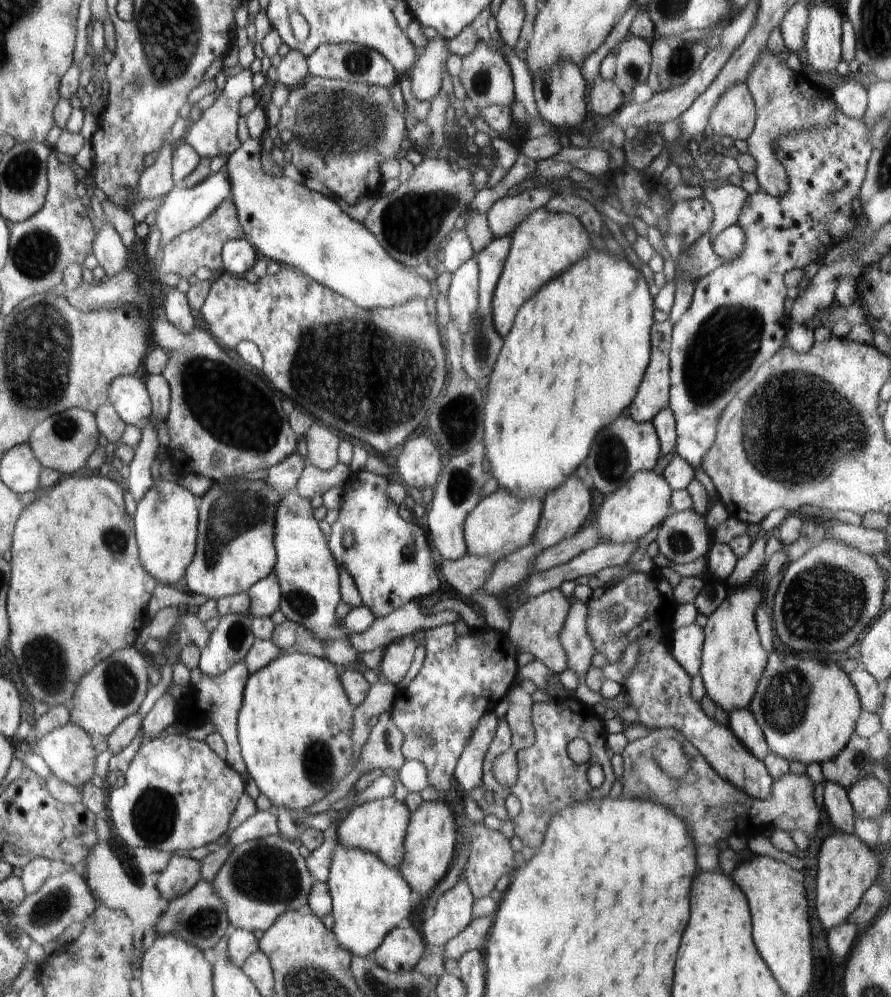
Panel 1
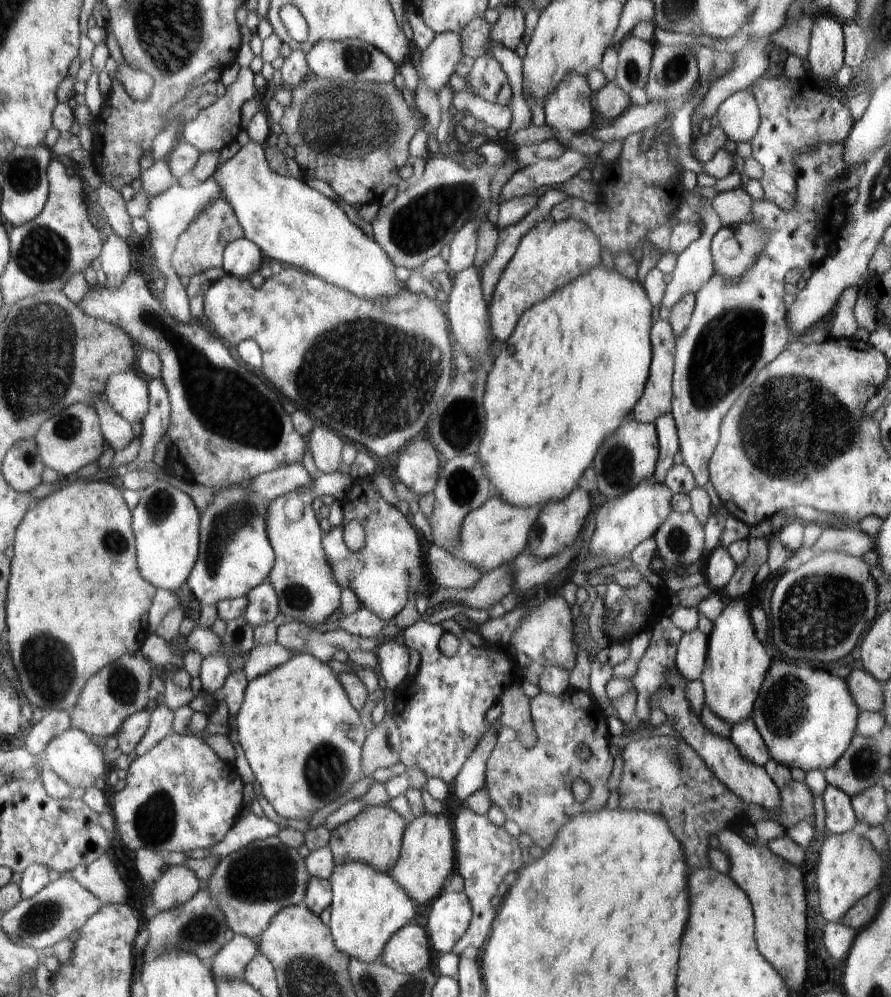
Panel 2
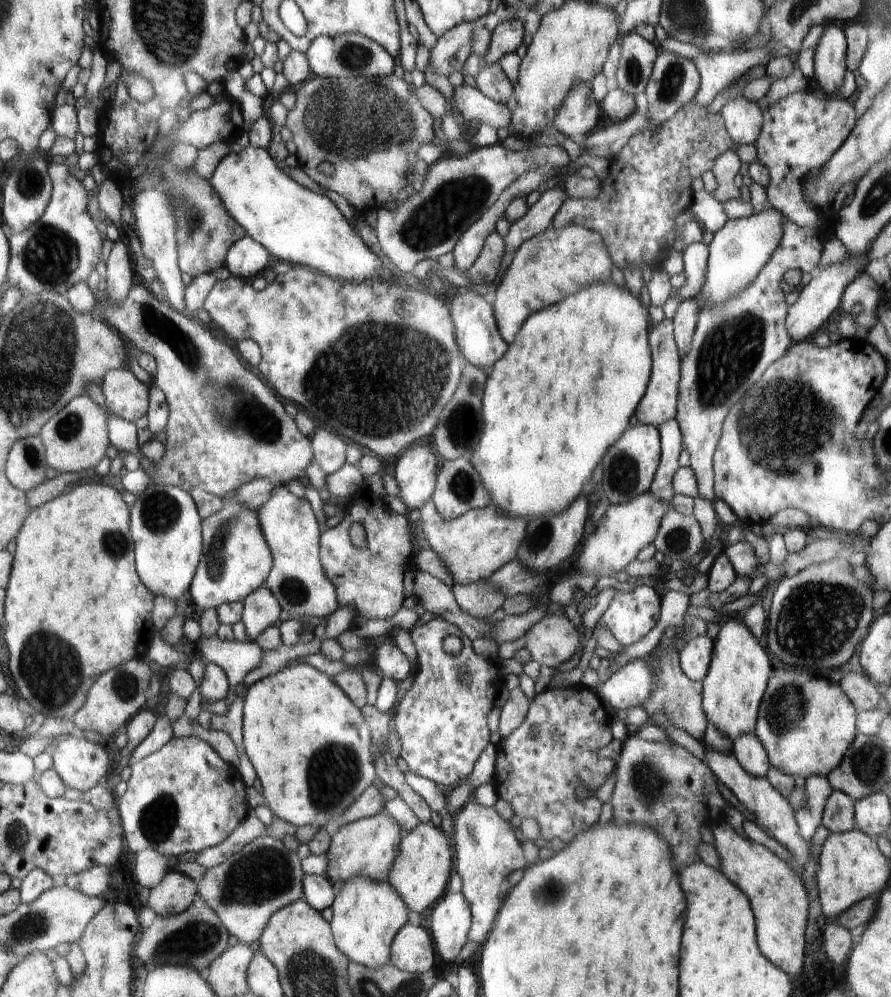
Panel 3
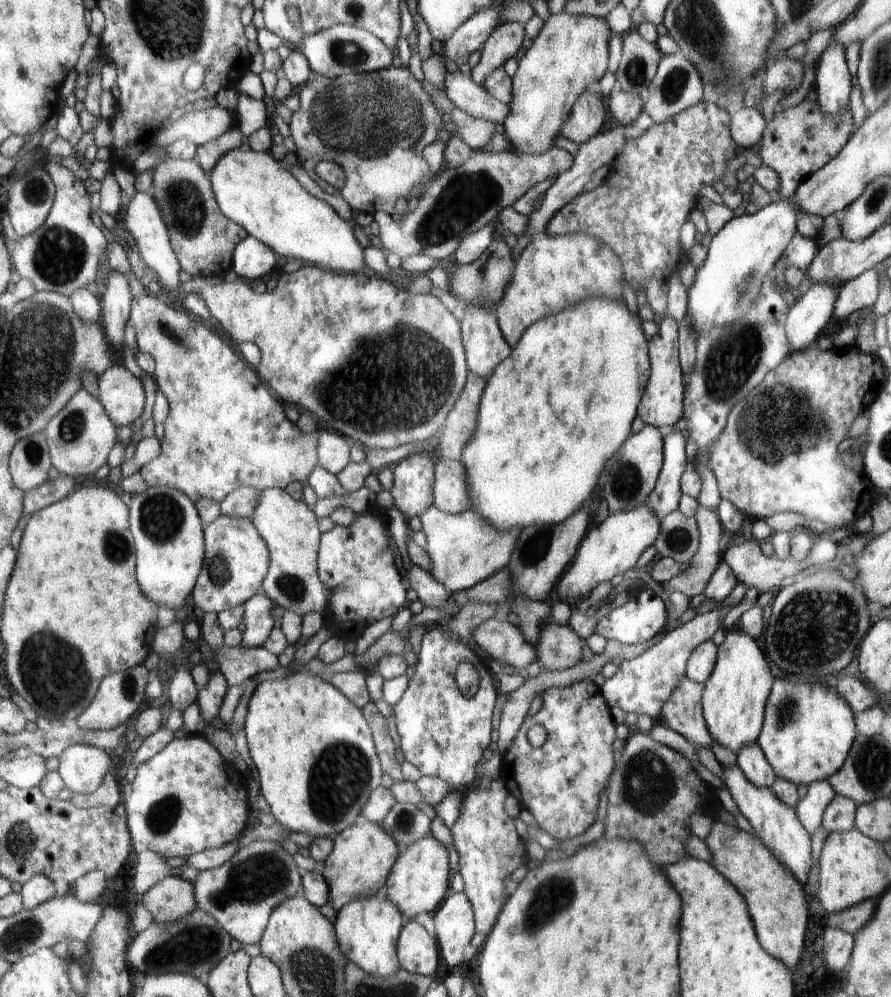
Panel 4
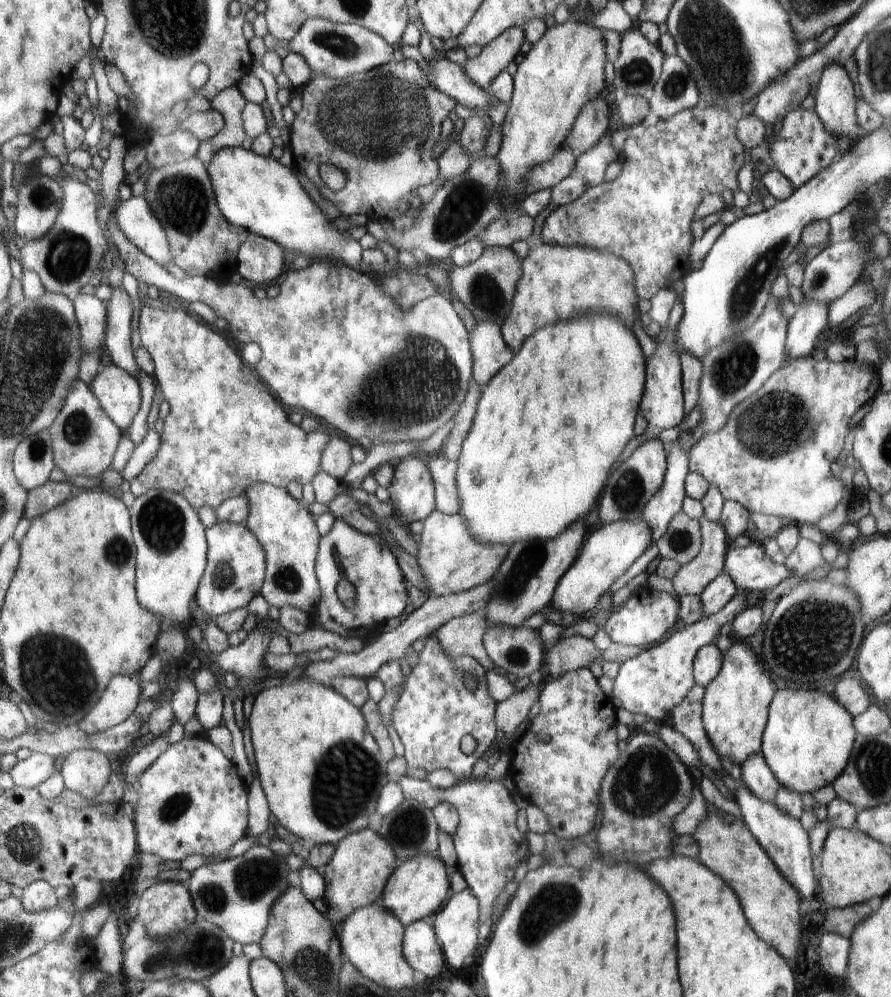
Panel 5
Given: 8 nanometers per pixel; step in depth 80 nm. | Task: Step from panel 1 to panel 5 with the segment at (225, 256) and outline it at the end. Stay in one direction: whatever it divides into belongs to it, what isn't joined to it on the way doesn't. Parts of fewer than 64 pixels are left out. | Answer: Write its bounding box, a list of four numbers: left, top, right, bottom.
[237,234,286,286]

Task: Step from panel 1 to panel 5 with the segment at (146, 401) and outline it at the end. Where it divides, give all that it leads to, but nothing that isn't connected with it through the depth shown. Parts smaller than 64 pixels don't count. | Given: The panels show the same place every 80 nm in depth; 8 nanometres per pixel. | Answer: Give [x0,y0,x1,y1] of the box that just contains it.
[92,361,142,433]

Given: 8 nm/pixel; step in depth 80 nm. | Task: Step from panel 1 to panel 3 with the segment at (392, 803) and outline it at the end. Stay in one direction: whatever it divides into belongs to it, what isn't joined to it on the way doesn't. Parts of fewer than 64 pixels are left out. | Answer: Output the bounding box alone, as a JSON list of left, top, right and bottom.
[325,810,401,888]

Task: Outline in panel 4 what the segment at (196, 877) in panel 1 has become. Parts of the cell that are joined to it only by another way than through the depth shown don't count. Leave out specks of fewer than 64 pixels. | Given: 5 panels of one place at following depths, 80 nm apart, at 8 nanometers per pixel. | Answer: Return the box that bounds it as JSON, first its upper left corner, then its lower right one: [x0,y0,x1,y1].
[141,875,198,923]

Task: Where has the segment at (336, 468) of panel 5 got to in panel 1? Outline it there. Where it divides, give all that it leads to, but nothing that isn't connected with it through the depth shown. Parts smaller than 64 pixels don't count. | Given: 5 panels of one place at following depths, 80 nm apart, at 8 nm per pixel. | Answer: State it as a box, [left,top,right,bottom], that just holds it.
[305,420,339,471]

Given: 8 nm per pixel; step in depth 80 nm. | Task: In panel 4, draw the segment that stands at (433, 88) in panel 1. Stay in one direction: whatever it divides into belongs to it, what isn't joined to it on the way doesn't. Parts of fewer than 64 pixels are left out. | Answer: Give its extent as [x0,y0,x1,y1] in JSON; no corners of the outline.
[442,3,502,67]

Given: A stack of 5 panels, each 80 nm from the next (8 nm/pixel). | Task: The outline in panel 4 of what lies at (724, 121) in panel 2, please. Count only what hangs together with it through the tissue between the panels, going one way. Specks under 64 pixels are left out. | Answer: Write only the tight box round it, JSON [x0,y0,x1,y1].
[729,106,767,149]

